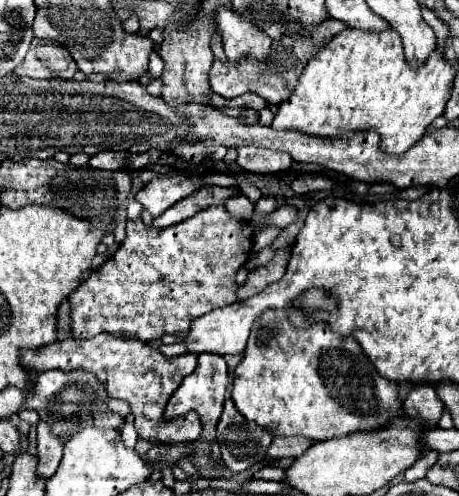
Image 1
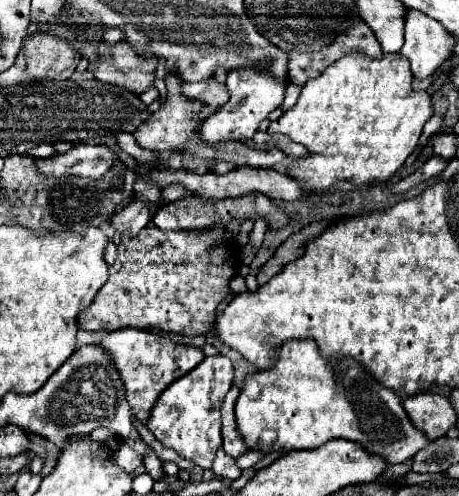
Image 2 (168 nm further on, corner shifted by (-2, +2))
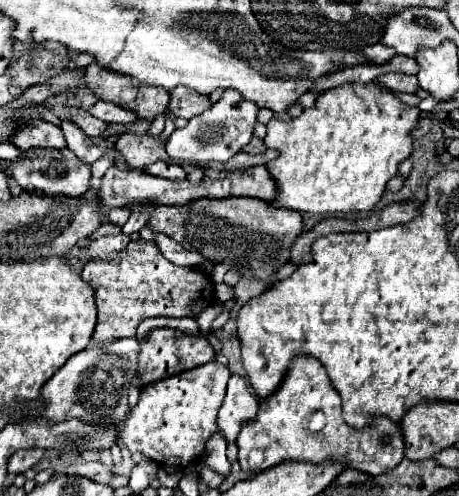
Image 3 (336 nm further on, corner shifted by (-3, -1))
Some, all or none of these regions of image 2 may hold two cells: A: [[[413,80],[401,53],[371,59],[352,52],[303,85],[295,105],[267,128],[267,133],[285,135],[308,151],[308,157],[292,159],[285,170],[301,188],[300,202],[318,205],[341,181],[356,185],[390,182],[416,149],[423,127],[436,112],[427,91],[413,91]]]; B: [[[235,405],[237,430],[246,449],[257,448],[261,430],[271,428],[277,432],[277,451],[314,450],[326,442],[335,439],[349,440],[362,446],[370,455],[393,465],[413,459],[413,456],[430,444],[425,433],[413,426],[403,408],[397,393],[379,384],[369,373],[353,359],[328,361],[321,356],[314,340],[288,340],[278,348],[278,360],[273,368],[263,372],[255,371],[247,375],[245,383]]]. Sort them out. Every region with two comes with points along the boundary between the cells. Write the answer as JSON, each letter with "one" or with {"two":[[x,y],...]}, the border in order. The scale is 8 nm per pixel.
{"A":"one","B":"one"}

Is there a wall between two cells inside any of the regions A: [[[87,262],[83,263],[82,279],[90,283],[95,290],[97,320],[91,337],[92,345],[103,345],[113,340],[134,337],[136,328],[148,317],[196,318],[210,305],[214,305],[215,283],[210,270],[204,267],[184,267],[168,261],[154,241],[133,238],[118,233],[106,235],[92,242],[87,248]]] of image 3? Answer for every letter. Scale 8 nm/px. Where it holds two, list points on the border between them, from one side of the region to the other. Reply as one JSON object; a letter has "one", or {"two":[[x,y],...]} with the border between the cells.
{"A":{"two":[[132,237],[118,252],[89,260]]}}

